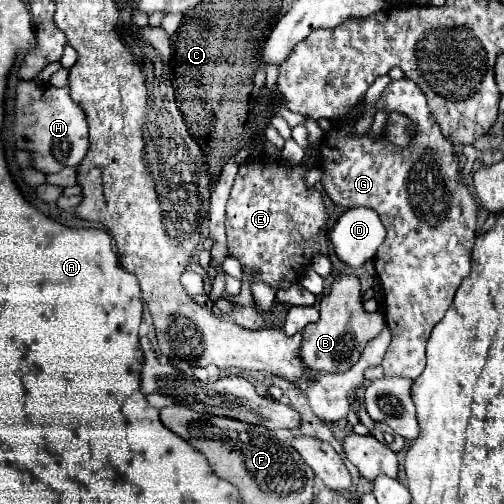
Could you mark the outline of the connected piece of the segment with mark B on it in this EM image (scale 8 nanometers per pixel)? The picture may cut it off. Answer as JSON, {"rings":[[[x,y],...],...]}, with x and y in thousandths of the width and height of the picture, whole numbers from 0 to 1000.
{"rings":[[[671,544],[651,575],[639,583],[635,599],[635,635],[611,643],[599,659],[603,679],[595,687],[595,706],[607,726],[627,738],[683,738],[714,710],[730,675],[738,675],[754,655],[766,651],[766,635],[754,619],[726,619],[718,611],[714,587],[714,552],[702,544]]]}

